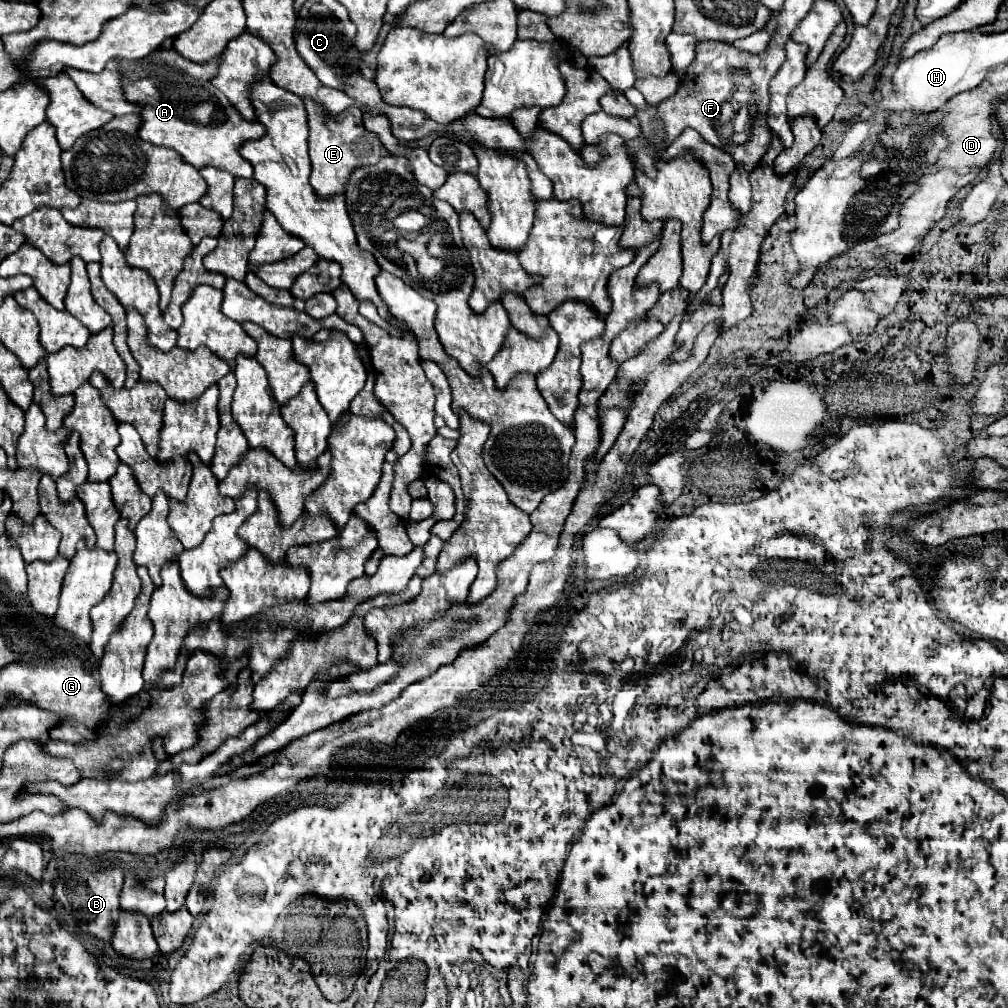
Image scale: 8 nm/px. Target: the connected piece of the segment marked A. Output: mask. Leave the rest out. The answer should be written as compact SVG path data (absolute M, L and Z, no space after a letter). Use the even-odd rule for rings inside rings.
M164 73L140 81L124 81L128 101L140 105L142 125L140 139L152 145L170 147L182 155L184 161L202 167L218 167L234 177L250 179L254 169L238 153L242 141L264 137L264 127L258 121L246 121L236 113L230 101L210 81L192 79L180 73Z

